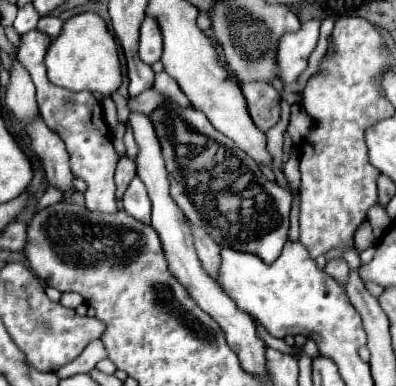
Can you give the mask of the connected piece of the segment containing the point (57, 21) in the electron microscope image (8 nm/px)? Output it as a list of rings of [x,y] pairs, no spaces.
[[[42,17],[38,21],[38,31],[46,33],[46,35],[50,35],[54,39],[54,37],[58,37],[62,33],[62,25],[64,25],[64,21],[60,17]]]

